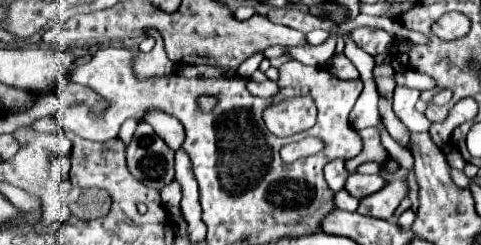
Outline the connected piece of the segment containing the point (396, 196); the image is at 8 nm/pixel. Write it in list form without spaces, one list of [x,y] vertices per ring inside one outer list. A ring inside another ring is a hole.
[[[404,180],[388,184],[386,188],[362,198],[360,206],[358,206],[358,212],[366,214],[366,216],[378,216],[382,220],[388,220],[394,214],[400,200],[408,196],[408,182]]]

